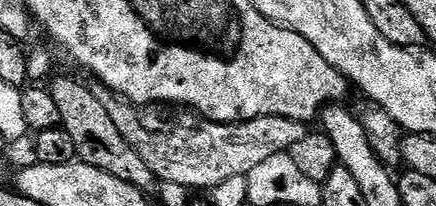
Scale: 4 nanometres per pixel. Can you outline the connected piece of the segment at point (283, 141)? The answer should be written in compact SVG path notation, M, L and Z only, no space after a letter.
M104 86L96 89L99 102L107 110L111 122L119 129L119 134L139 150L139 158L147 162L158 181L178 184L181 188L206 188L212 190L227 178L248 177L259 162L275 158L275 154L288 152L299 138L303 138L307 128L300 120L286 116L257 116L254 120L238 120L236 124L214 124L212 120L202 119L193 128L173 128L170 132L163 129L148 128L141 121L136 107L128 100Z

